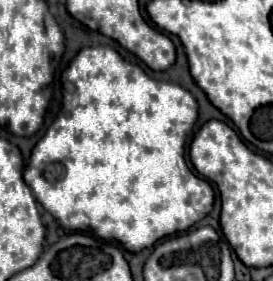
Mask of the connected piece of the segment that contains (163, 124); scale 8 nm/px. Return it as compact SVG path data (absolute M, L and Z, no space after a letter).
M108 46L82 48L76 54L76 58L70 62L70 66L62 72L60 80L62 80L62 108L60 108L58 116L54 118L52 126L46 130L44 138L34 146L30 160L24 168L24 182L32 188L36 200L42 204L42 208L46 212L50 212L62 228L70 228L74 232L90 232L102 240L120 242L128 252L140 252L144 248L154 246L164 236L186 232L212 210L212 204L214 204L212 186L204 178L198 178L196 174L192 174L192 170L186 166L186 160L184 160L186 134L192 130L192 126L198 118L198 104L188 90L184 90L182 86L172 84L172 82L152 80L140 66L126 62L116 50L112 50Z

